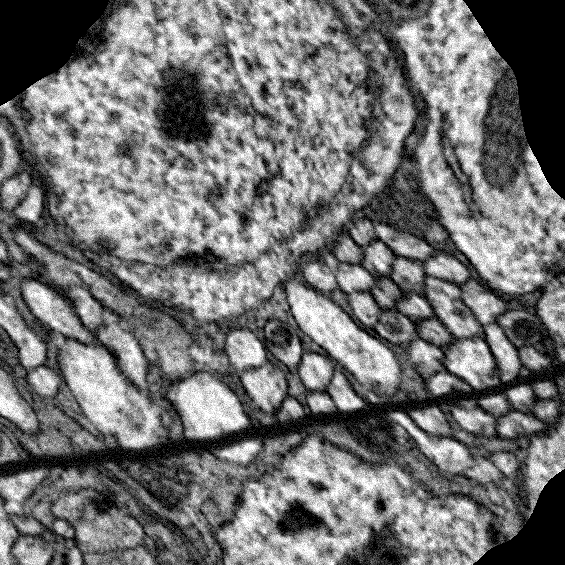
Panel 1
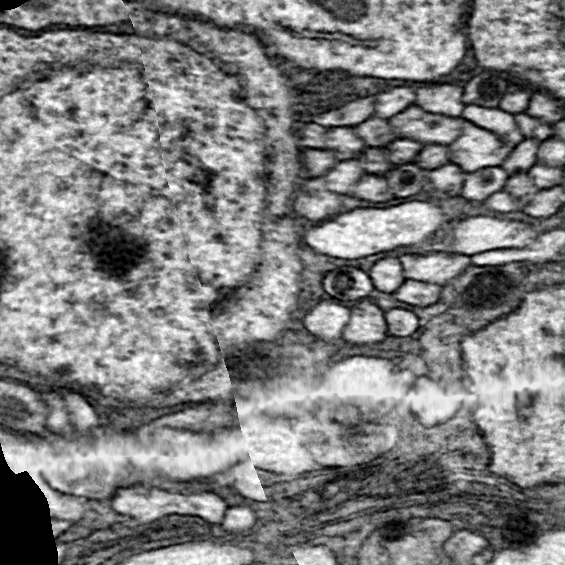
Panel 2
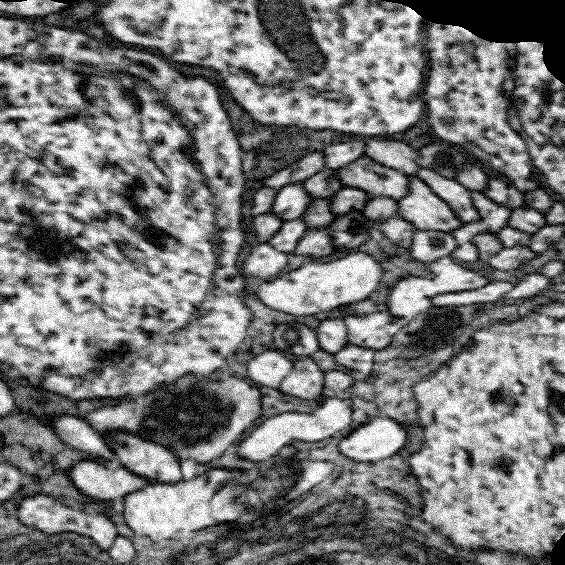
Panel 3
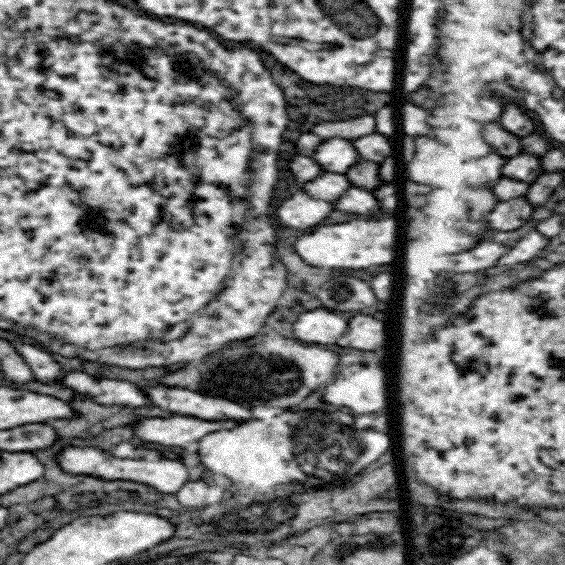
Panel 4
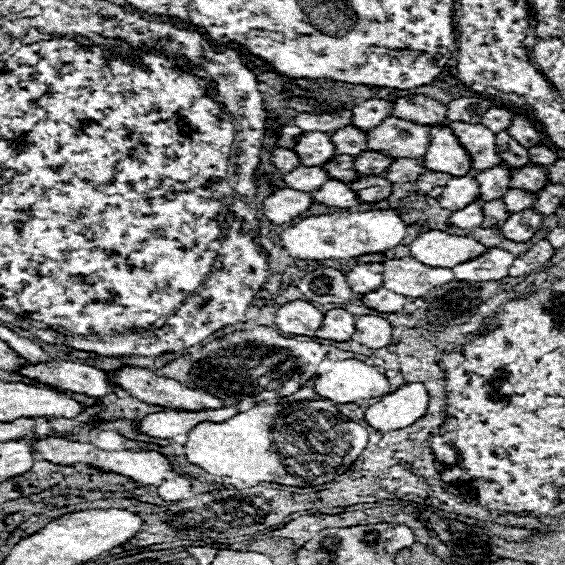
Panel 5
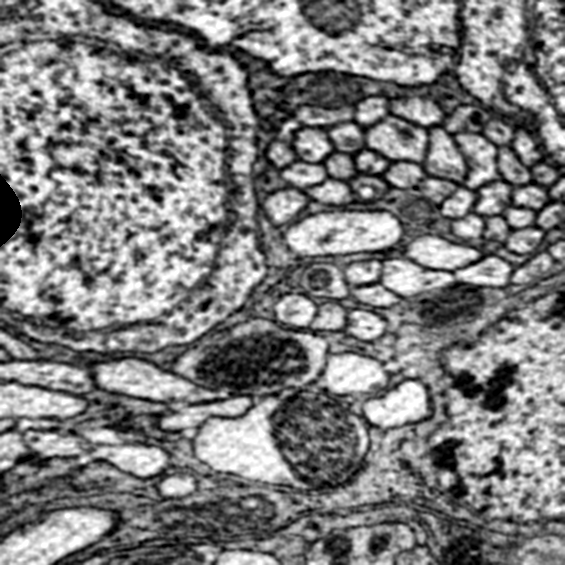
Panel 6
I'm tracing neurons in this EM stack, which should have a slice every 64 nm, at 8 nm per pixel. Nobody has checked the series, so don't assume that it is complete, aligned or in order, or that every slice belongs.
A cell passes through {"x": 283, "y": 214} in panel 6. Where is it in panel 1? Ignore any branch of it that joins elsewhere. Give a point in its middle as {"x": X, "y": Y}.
{"x": 321, "y": 275}

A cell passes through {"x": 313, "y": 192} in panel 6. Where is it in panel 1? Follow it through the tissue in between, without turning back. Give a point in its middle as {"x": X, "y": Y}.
{"x": 366, "y": 312}

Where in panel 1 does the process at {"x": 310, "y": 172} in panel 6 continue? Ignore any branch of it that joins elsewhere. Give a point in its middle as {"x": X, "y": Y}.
{"x": 356, "y": 279}

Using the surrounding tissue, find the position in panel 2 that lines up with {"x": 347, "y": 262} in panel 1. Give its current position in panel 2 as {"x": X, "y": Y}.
{"x": 331, "y": 169}

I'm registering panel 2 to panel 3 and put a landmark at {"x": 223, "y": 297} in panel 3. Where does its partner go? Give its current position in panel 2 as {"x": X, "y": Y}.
{"x": 269, "y": 246}

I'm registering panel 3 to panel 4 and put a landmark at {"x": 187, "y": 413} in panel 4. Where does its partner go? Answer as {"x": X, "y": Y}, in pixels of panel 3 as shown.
{"x": 124, "y": 462}

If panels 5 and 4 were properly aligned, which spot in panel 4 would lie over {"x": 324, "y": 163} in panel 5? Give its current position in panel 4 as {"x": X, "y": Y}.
{"x": 341, "y": 170}

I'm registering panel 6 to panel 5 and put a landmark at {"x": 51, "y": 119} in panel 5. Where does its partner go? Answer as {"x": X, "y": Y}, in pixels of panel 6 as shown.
{"x": 50, "y": 116}

